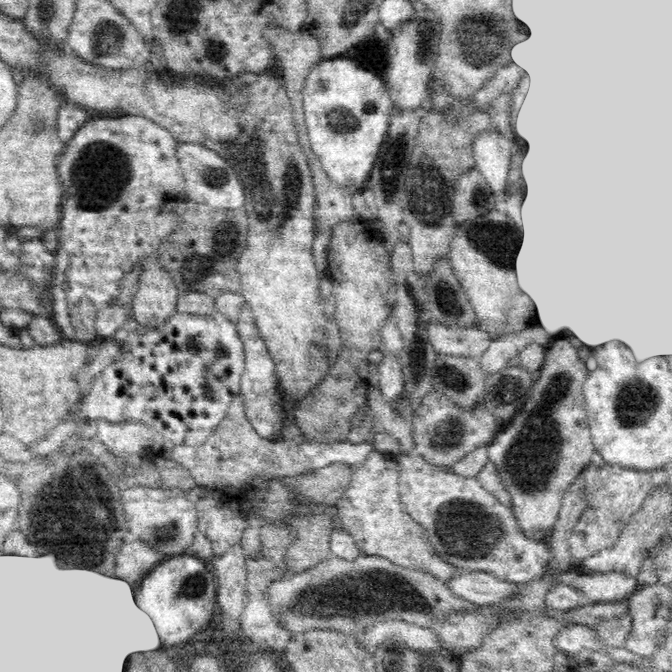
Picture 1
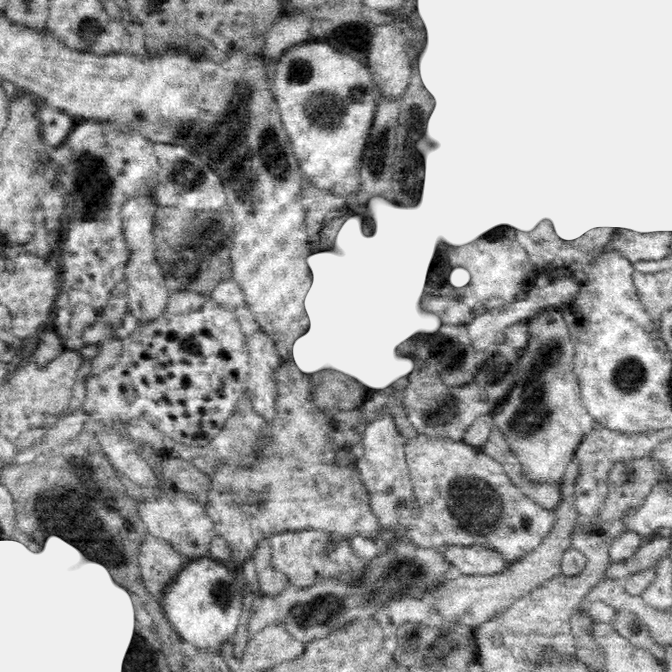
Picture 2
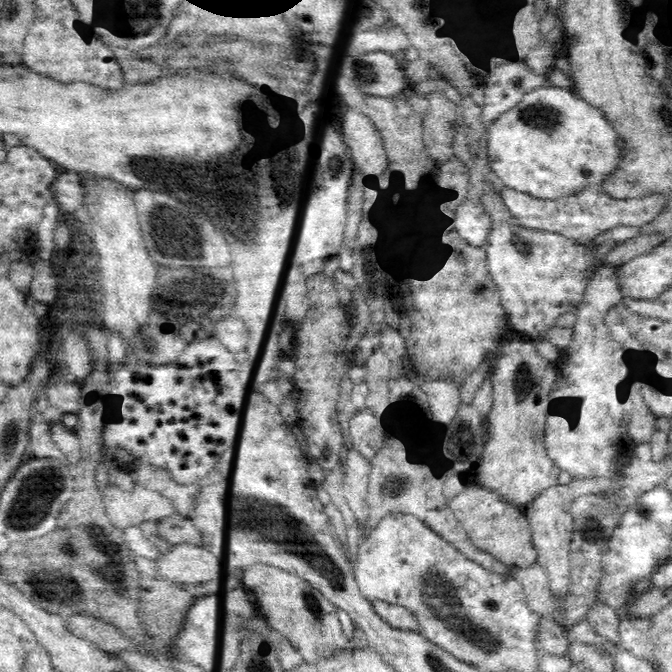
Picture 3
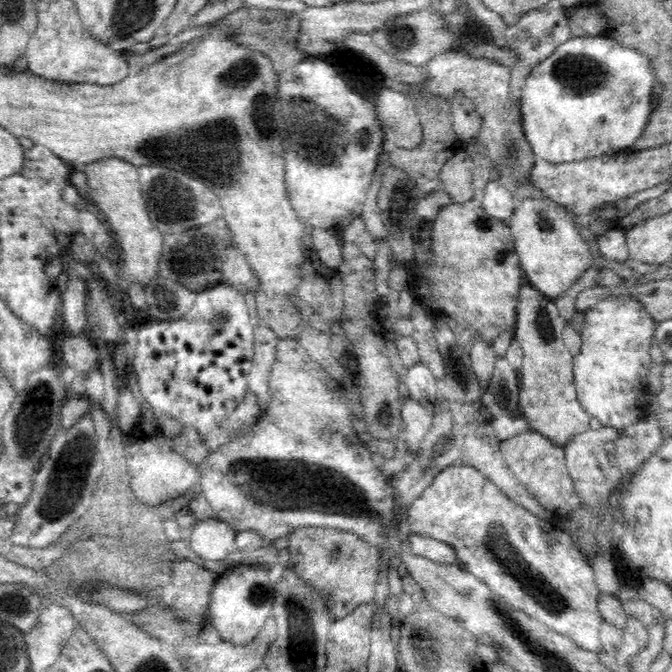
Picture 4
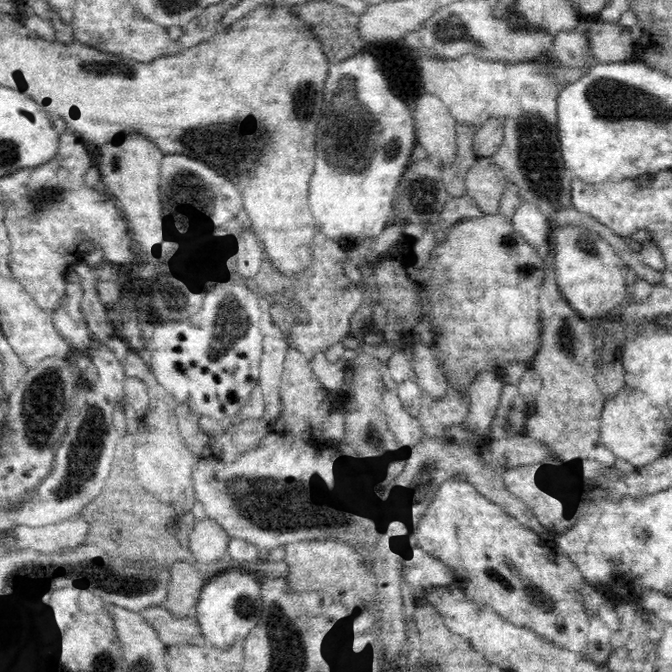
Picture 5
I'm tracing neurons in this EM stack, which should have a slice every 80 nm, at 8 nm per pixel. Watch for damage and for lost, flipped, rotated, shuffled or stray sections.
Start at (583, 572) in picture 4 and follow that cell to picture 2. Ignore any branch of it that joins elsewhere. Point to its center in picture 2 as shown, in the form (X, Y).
(468, 501)

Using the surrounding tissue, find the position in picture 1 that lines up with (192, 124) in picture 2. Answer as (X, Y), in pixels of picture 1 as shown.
(212, 129)

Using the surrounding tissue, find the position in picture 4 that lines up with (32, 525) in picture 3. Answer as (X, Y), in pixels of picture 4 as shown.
(64, 507)

